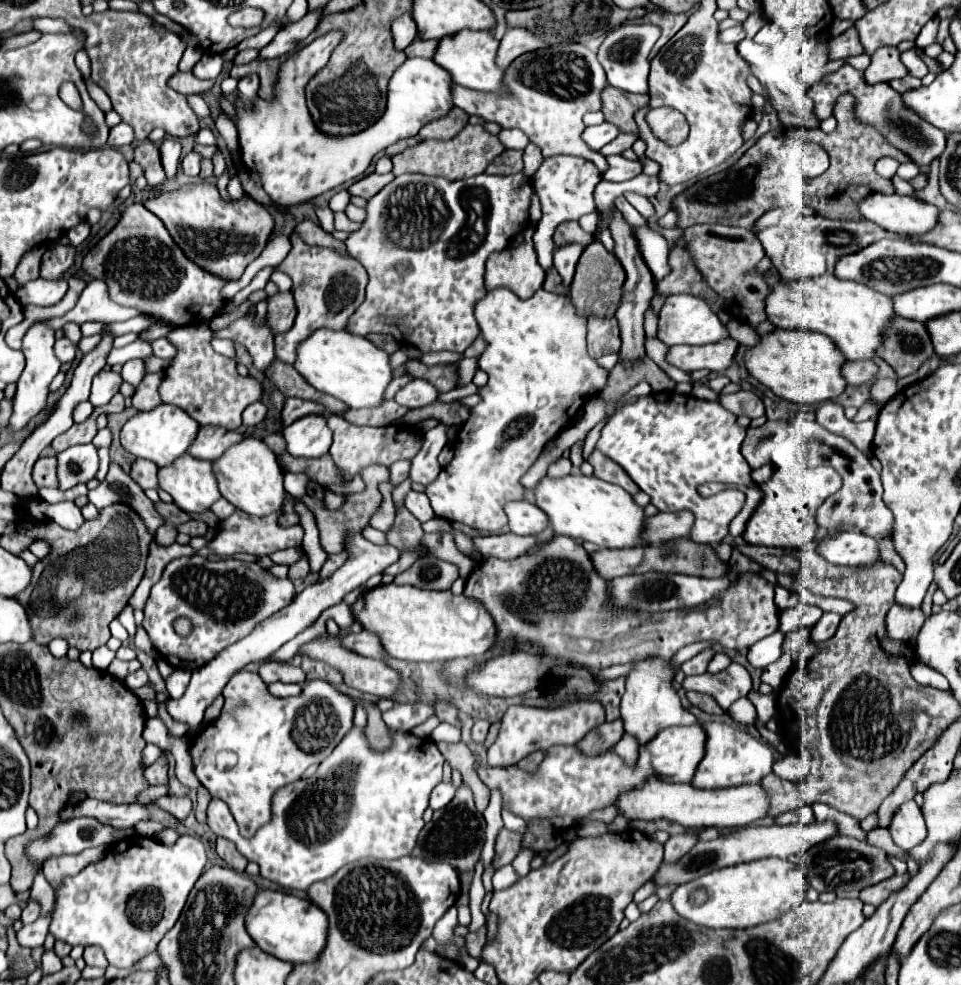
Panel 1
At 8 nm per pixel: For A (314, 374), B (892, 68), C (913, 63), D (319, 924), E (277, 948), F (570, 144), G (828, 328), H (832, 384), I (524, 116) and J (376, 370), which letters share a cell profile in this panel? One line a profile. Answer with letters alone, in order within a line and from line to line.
A J
B
C
D E
F I
G
H

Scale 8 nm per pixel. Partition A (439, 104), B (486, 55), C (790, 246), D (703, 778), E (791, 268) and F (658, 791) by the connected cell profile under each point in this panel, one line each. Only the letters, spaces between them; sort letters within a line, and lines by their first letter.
A
B
C E
D
F

